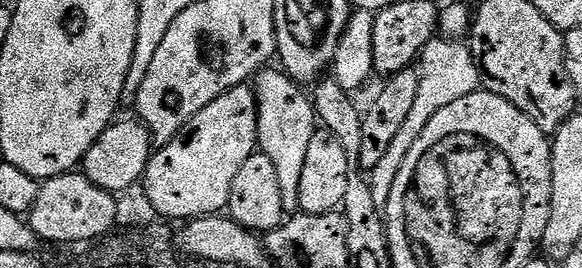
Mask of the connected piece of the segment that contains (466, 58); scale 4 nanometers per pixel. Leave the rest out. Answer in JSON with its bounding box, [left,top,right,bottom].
[367,37,482,209]

